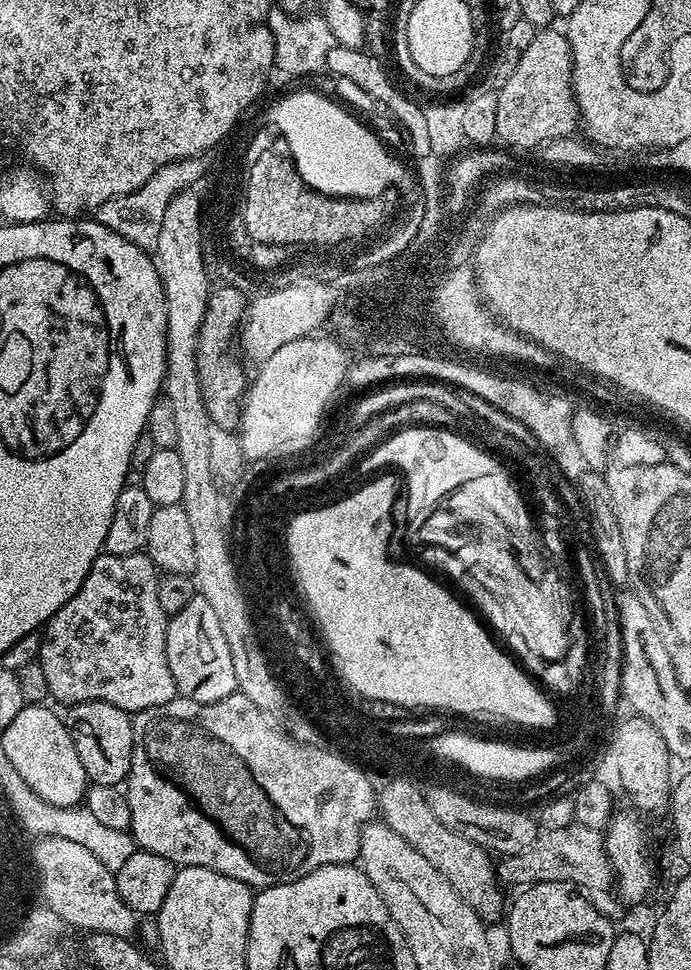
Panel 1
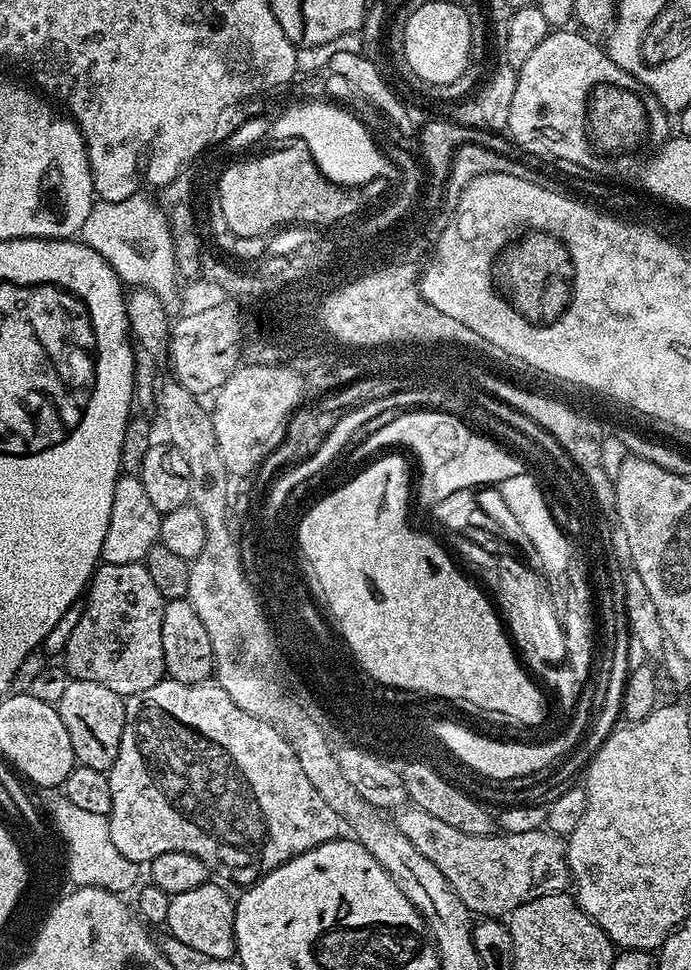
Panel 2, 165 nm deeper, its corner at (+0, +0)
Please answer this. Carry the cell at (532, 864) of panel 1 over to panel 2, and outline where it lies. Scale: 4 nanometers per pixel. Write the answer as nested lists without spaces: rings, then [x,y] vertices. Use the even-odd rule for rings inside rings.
[[[415,806],[401,807],[395,813],[394,823],[399,832],[406,834],[406,838],[410,838],[410,846],[414,846],[418,854],[430,858],[430,862],[434,862],[434,866],[442,870],[442,878],[450,882],[454,894],[458,894],[458,898],[462,898],[468,911],[477,917],[504,918],[517,906],[530,902],[534,898],[569,891],[570,873],[565,841],[544,828],[526,830],[526,834],[510,834],[509,832],[490,836],[462,834],[462,830],[454,830],[454,826],[441,822],[440,819],[434,818],[434,814],[426,814],[426,810]]]

